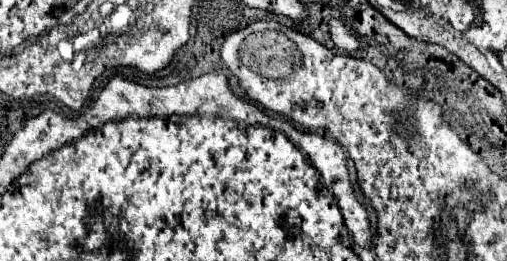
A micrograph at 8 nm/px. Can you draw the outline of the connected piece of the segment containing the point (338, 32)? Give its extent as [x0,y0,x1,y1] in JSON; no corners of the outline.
[329,19,359,53]

